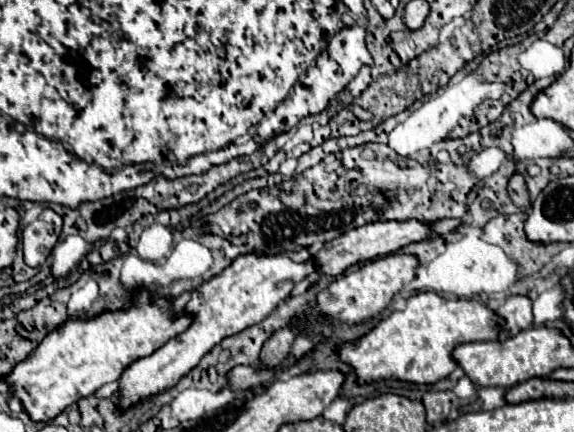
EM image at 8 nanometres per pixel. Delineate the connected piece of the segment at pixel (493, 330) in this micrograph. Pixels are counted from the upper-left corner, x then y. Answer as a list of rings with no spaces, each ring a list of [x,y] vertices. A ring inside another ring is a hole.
[[[421,292],[407,300],[405,310],[393,312],[389,318],[381,320],[355,346],[343,344],[339,348],[339,356],[355,368],[359,384],[385,378],[435,384],[457,368],[457,362],[453,362],[453,350],[457,346],[465,342],[497,340],[501,332],[501,318],[497,318],[497,312],[481,300],[445,300],[435,292]]]

